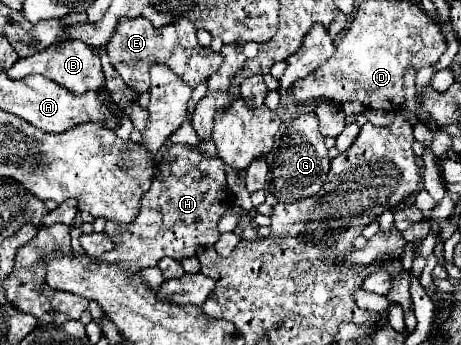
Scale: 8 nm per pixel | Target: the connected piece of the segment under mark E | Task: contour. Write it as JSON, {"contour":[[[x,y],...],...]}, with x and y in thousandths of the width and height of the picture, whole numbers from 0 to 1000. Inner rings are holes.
{"contour":[[[273,52],[269,64],[260,64],[260,75],[252,75],[252,99],[234,122],[230,151],[239,162],[239,186],[265,220],[269,243],[295,261],[299,272],[321,261],[325,249],[321,203],[338,180],[364,186],[416,255],[425,255],[430,238],[464,214],[482,180],[477,157],[460,151],[456,139],[438,139],[430,128],[425,81],[416,75],[416,64],[408,64],[408,52],[395,52],[390,75],[364,70],[351,81],[334,81],[317,52]]]}

